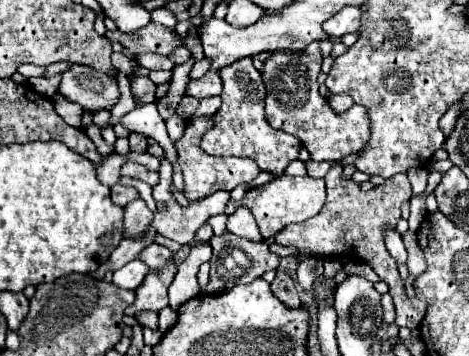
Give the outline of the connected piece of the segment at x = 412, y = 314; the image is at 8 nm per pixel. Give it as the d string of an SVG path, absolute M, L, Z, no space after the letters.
M334 163L334 167L326 173L324 179L326 179L326 189L328 189L328 199L324 207L320 209L320 213L304 223L288 225L274 237L274 241L282 247L292 247L296 251L294 257L298 259L298 263L302 263L308 257L348 257L348 259L358 259L362 263L372 265L376 275L390 287L390 295L396 305L394 323L398 327L418 329L420 321L424 319L426 305L420 299L406 297L404 283L398 275L396 263L384 245L384 231L396 229L400 221L400 207L412 197L412 187L410 187L408 177L396 175L396 177L386 179L384 185L376 185L370 191L362 191L356 181L344 179L342 165Z

